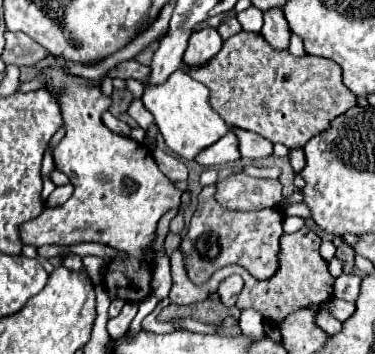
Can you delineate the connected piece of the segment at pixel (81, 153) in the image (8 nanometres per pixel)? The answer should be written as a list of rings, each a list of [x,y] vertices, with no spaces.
[[[65,64],[49,66],[49,68],[41,70],[39,76],[45,78],[47,90],[57,90],[55,98],[57,98],[61,114],[63,114],[65,136],[57,144],[53,158],[55,158],[57,170],[61,170],[63,174],[69,176],[71,184],[75,186],[75,192],[63,206],[45,208],[45,212],[41,212],[41,216],[37,220],[21,226],[21,240],[25,244],[33,244],[33,246],[43,246],[43,244],[73,246],[79,242],[101,242],[101,244],[121,250],[121,254],[125,254],[127,258],[111,260],[105,268],[105,286],[109,290],[109,296],[111,296],[111,300],[121,298],[125,302],[143,302],[151,294],[151,286],[149,286],[151,268],[143,258],[143,248],[147,248],[151,244],[151,240],[155,238],[155,228],[157,228],[159,218],[165,212],[179,208],[181,190],[177,190],[175,184],[159,170],[159,166],[155,164],[151,151],[147,147],[135,142],[133,138],[125,138],[125,136],[111,132],[103,124],[101,114],[111,108],[113,100],[111,100],[111,96],[105,96],[101,92],[99,84],[91,84],[83,76],[67,74]]]

